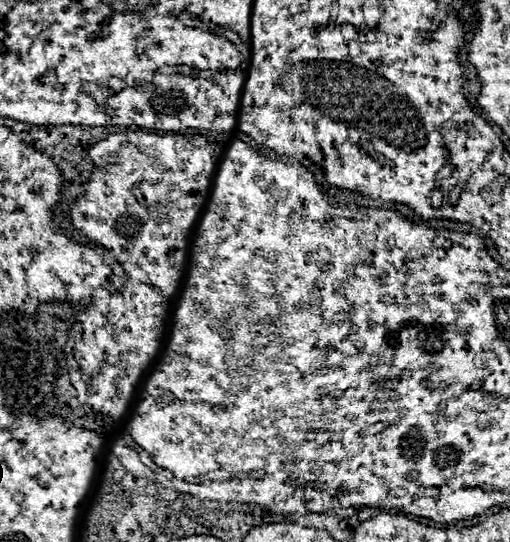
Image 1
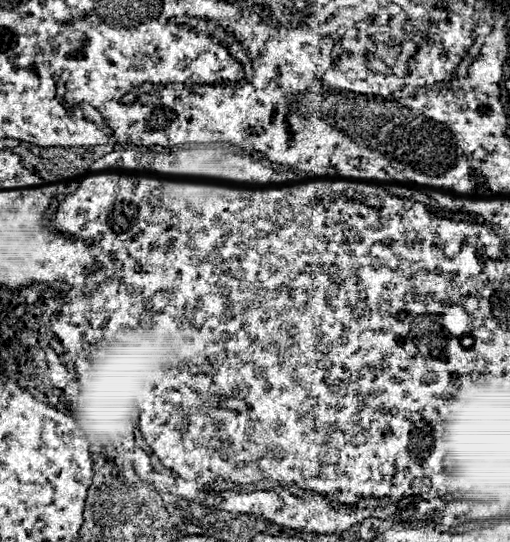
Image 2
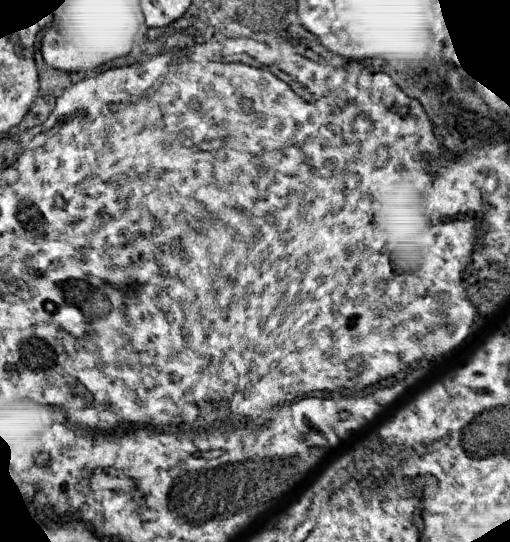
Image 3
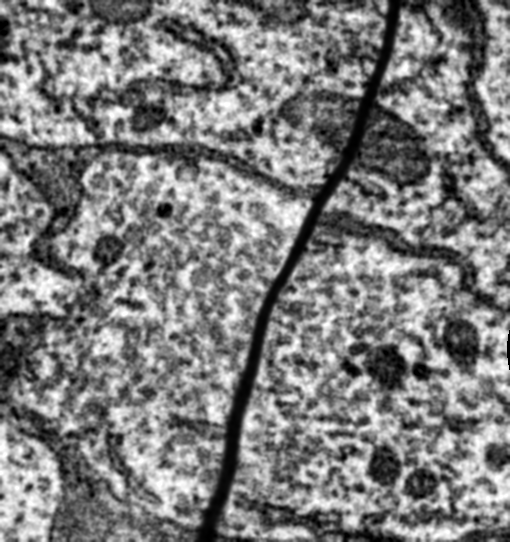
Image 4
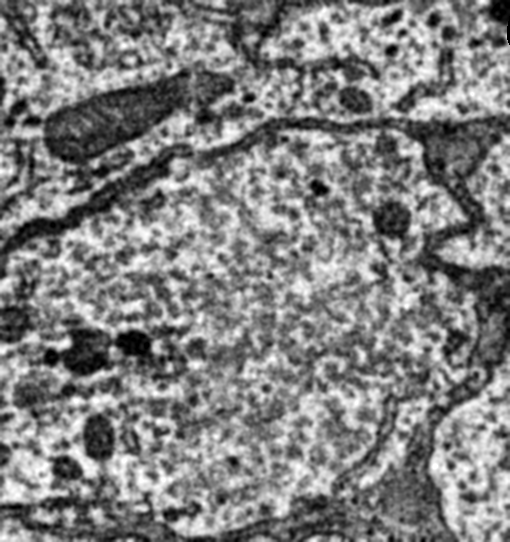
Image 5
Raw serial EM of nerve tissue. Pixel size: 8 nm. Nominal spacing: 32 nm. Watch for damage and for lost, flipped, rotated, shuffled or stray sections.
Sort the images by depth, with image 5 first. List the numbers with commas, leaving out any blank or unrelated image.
5, 3, 2, 4, 1

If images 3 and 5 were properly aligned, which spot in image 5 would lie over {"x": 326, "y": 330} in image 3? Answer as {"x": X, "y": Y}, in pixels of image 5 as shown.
{"x": 293, "y": 192}

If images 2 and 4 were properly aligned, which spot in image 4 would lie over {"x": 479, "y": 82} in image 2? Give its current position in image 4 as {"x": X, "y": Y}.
{"x": 448, "y": 83}

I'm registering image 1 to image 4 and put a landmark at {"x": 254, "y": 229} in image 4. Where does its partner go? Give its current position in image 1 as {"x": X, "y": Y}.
{"x": 255, "y": 199}

